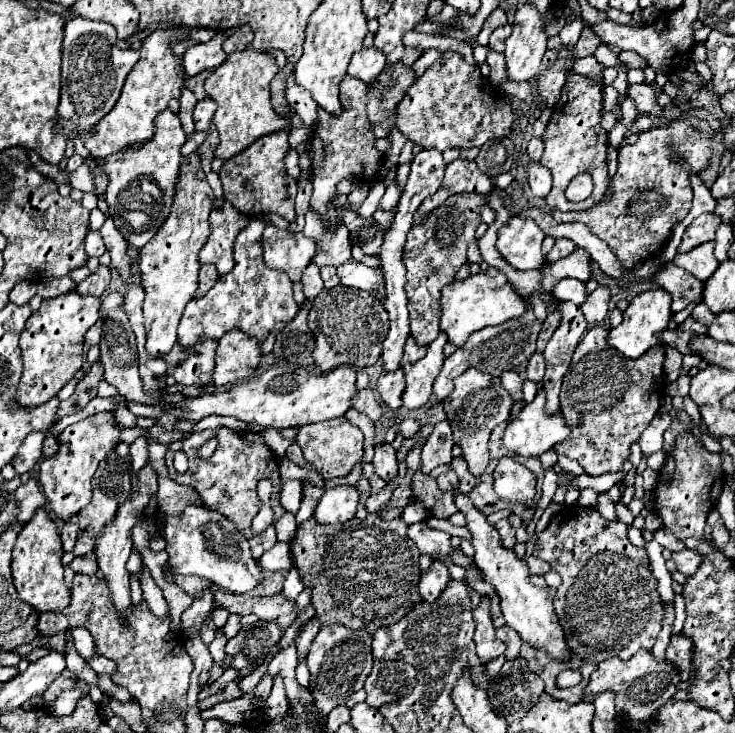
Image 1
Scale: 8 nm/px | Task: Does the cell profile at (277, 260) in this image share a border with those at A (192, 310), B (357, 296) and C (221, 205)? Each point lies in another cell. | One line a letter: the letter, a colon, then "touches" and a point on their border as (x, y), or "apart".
A: touches (265, 261)
B: apart
C: apart

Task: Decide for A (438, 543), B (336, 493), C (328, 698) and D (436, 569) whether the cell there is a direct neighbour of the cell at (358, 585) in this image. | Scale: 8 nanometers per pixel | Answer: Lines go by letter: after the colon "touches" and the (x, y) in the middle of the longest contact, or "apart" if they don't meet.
A: touches (412, 540)
B: touches (331, 523)
C: touches (349, 627)
D: touches (416, 587)

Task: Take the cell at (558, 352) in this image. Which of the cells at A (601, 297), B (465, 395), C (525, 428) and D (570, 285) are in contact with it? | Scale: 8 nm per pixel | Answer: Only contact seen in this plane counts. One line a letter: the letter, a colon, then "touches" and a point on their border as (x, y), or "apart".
A: touches (584, 315)
B: apart
C: touches (545, 403)
D: touches (572, 302)

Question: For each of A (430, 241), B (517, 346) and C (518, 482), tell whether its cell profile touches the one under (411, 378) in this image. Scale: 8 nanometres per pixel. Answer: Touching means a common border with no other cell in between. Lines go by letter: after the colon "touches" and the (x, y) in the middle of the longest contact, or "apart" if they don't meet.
A: touches (433, 339)
B: touches (437, 376)
C: apart

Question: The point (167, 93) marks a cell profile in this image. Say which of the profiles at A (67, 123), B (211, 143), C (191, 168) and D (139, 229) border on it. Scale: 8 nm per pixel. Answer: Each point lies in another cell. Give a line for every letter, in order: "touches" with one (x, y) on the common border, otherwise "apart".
A: touches (117, 99)
B: apart
C: apart
D: touches (154, 125)

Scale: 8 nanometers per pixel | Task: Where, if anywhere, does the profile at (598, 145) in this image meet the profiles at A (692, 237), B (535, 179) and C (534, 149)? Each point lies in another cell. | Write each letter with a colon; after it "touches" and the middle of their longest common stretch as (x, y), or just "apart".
A: apart
B: touches (551, 176)
C: touches (543, 150)

